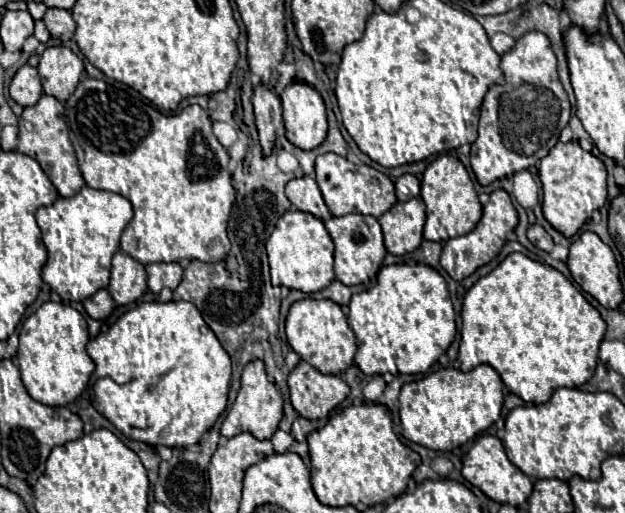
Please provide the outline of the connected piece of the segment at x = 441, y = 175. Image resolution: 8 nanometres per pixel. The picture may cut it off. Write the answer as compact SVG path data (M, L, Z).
M454 155L436 157L422 177L422 199L426 203L426 225L424 239L428 241L448 241L452 237L460 237L470 233L482 217L482 205L478 201L478 193L474 191L472 179L466 167Z

